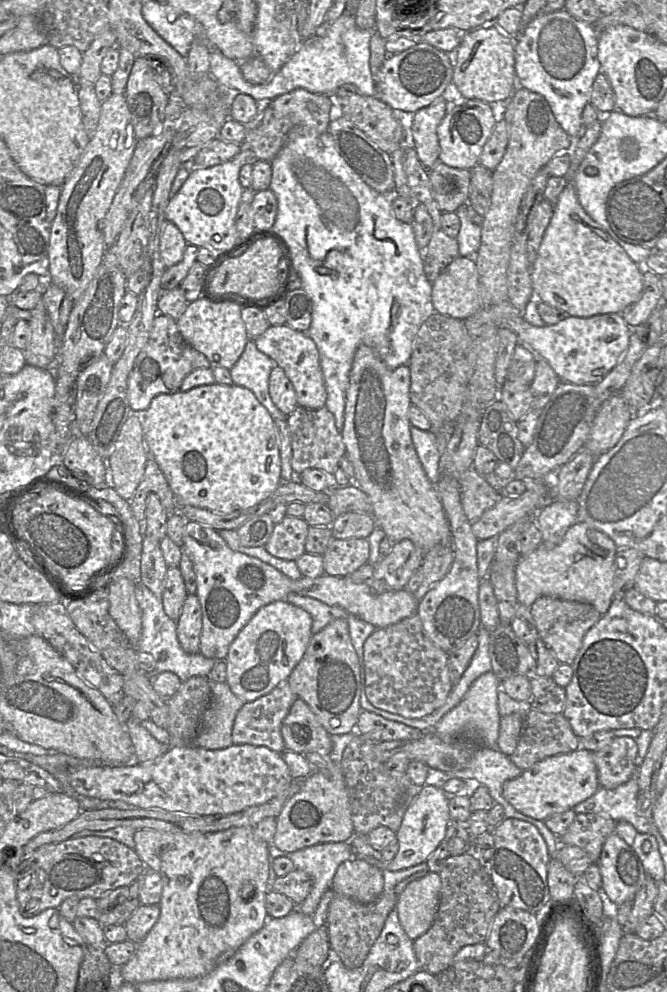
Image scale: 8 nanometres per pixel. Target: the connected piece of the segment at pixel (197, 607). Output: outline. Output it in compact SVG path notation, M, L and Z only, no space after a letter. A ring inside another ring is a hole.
M196 594L185 599L179 619L177 620L177 637L182 649L189 654L200 651L202 632L202 608Z

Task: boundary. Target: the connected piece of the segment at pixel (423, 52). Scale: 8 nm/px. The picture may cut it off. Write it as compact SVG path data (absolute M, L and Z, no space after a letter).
M417 41L416 44L400 53L388 55L375 81L377 97L386 103L393 111L404 111L414 114L440 98L449 83L452 82L454 53L447 53L434 46Z

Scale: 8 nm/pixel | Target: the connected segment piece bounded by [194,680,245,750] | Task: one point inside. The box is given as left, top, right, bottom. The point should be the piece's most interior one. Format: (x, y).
(215, 732)

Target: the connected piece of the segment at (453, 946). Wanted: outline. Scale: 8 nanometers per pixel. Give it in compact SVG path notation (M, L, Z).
M469 853L446 859L439 876L441 898L434 922L426 933L413 941L421 968L432 975L450 967L454 956L464 946L485 942L492 921L502 907L488 870Z

